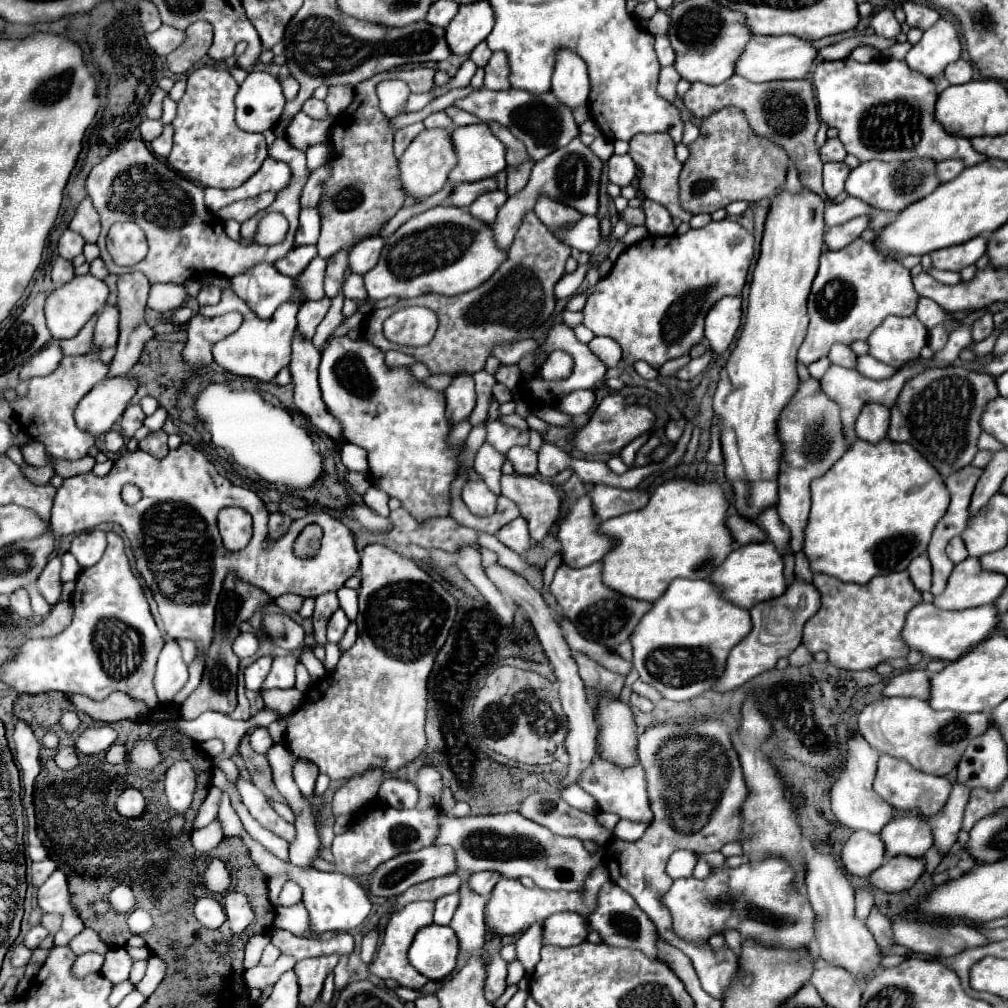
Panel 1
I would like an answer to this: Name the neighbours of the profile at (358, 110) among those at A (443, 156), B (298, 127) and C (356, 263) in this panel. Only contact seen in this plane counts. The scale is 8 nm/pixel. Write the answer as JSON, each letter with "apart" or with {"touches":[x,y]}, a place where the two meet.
{"A":{"touches":[400,180]},"B":{"touches":[332,129]},"C":{"touches":[365,237]}}

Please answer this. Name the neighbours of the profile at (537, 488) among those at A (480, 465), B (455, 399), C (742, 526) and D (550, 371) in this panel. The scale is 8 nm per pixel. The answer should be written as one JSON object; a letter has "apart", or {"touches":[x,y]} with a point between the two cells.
{"A":{"touches":[500,484]},"B":"apart","C":"apart","D":"apart"}

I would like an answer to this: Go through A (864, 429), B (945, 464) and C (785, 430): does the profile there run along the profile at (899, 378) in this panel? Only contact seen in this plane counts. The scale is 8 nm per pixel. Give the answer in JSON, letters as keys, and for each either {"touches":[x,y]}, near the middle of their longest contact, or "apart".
{"A":{"touches":[860,410]},"B":{"touches":[905,383]},"C":{"touches":[839,408]}}

